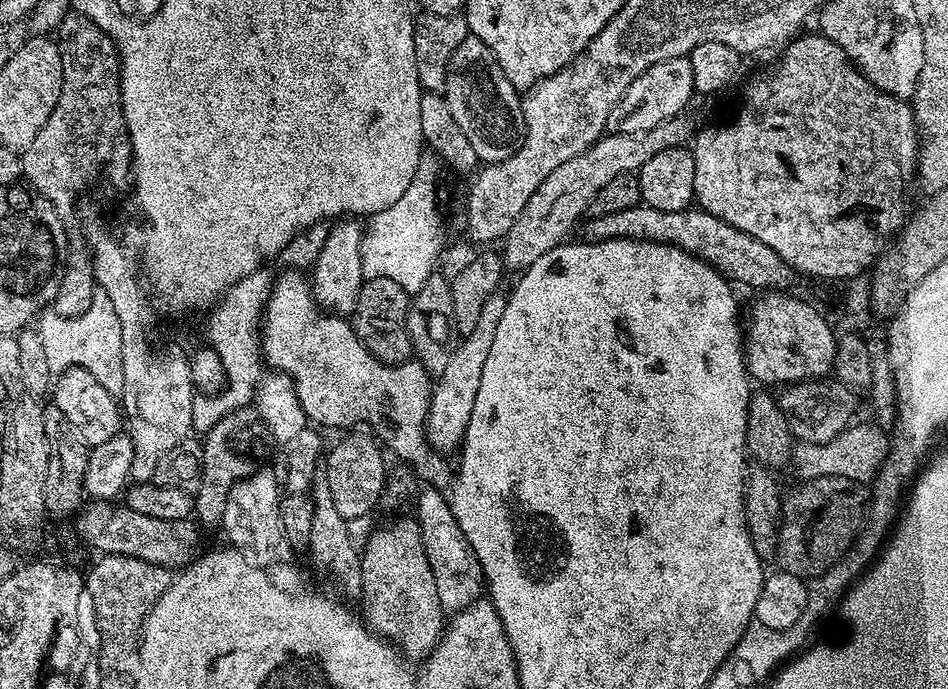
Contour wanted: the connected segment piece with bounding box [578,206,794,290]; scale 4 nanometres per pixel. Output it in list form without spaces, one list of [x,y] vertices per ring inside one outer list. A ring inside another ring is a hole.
[[[637,206],[630,210],[618,210],[618,214],[588,216],[579,225],[578,232],[581,232],[584,235],[581,237],[588,242],[649,240],[651,244],[669,244],[681,248],[683,252],[688,252],[692,256],[697,256],[699,260],[706,261],[711,268],[721,272],[729,281],[737,285],[745,284],[748,288],[760,288],[756,290],[788,290],[791,289],[792,279],[794,279],[792,267],[782,258],[778,258],[778,254],[774,254],[774,250],[770,250],[766,242],[758,242],[758,238],[750,238],[750,234],[722,222],[722,218],[696,206],[683,208],[681,212]]]

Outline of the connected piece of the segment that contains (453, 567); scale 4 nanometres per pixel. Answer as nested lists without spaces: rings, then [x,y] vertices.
[[[428,486],[416,504],[414,519],[420,523],[422,546],[426,550],[426,558],[430,562],[430,570],[434,570],[434,586],[438,586],[438,602],[445,613],[455,614],[461,608],[468,608],[475,600],[481,599],[485,591],[484,571],[480,559],[474,554],[470,542],[466,542],[466,534],[462,534],[462,526],[458,526],[458,518],[454,518],[449,497],[435,492],[435,487]]]

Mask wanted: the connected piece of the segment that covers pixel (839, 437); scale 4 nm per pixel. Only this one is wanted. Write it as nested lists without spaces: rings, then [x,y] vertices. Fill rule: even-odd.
[[[877,423],[849,425],[824,443],[799,441],[793,445],[790,462],[799,479],[813,480],[818,477],[842,476],[863,484],[875,479],[880,465],[887,459],[890,447],[889,435]]]

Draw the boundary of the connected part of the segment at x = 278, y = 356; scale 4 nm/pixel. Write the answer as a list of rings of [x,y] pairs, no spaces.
[[[284,270],[281,271],[281,276],[278,275],[275,277],[274,283],[272,285],[272,291],[268,293],[268,303],[264,306],[264,314],[262,317],[262,360],[269,364],[269,369],[283,372],[285,376],[288,376],[292,379],[292,386],[296,389],[296,393],[298,394],[298,402],[302,406],[302,410],[304,411],[305,417],[313,425],[319,426],[321,429],[324,428],[344,428],[340,430],[348,430],[351,424],[380,424],[384,419],[389,416],[392,419],[392,424],[380,424],[376,428],[375,435],[379,437],[381,441],[385,445],[386,443],[392,447],[392,452],[397,456],[400,460],[408,460],[408,464],[410,467],[414,468],[418,475],[421,476],[422,479],[428,480],[424,482],[436,482],[432,480],[436,480],[440,475],[444,472],[444,460],[445,457],[441,455],[441,453],[437,452],[435,448],[432,447],[431,444],[428,443],[428,437],[424,430],[424,421],[426,419],[426,412],[423,407],[420,408],[412,408],[408,412],[408,424],[404,421],[404,416],[399,412],[396,408],[391,408],[388,405],[388,399],[392,396],[392,372],[393,369],[389,367],[387,364],[380,363],[379,360],[374,358],[374,354],[370,354],[370,350],[361,340],[358,338],[358,334],[354,329],[352,329],[351,323],[345,317],[335,315],[317,304],[316,299],[312,296],[312,286],[309,280],[309,277],[305,275],[303,271],[300,270]]]

